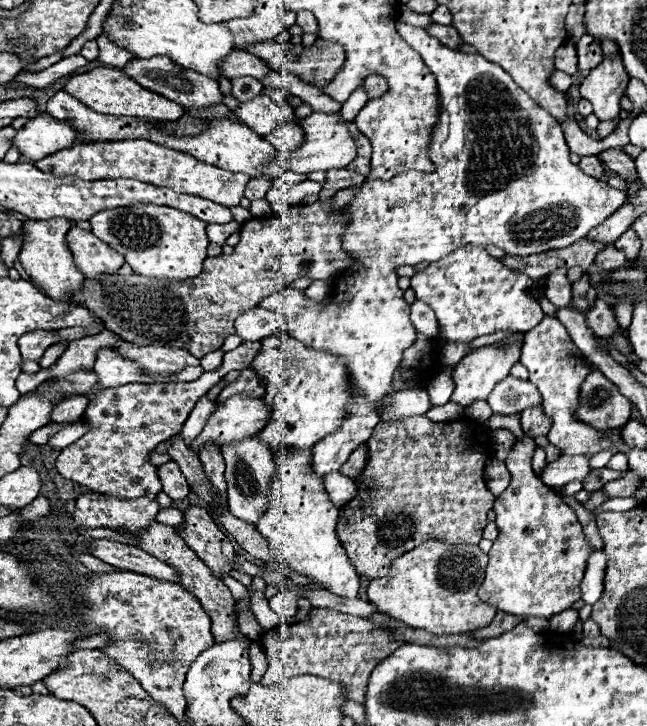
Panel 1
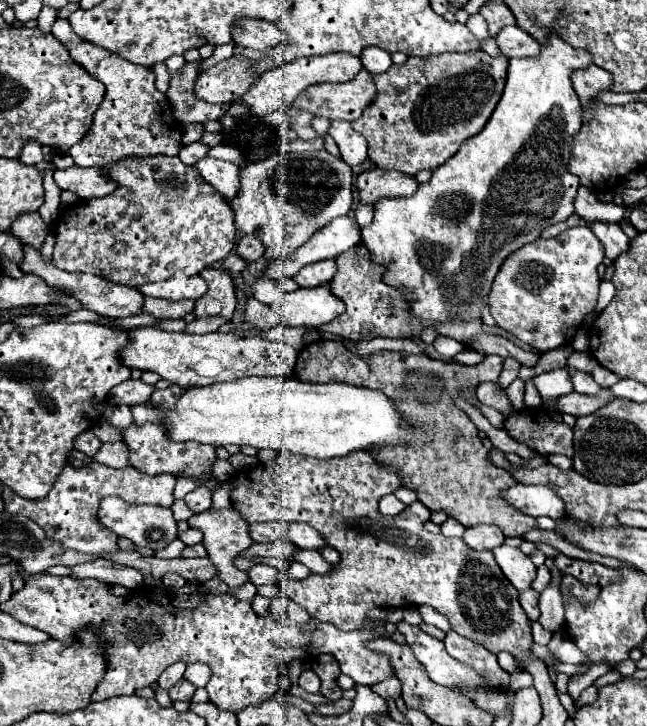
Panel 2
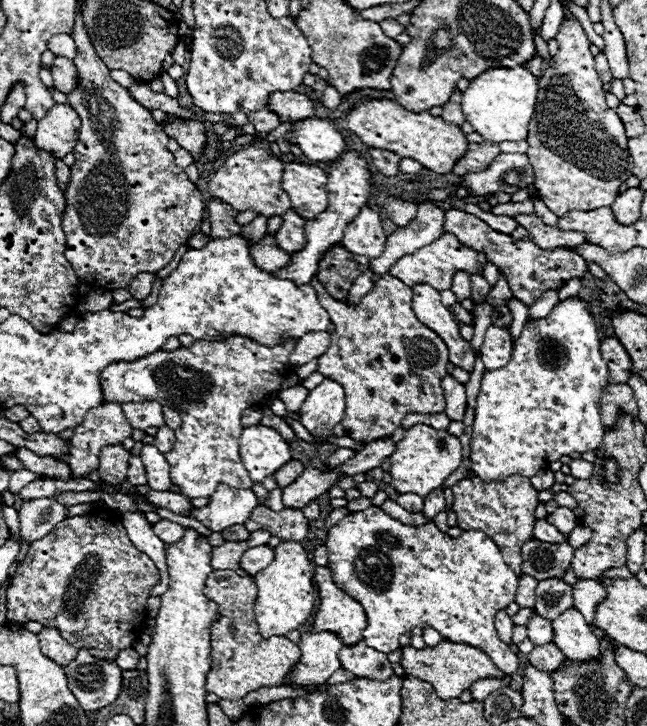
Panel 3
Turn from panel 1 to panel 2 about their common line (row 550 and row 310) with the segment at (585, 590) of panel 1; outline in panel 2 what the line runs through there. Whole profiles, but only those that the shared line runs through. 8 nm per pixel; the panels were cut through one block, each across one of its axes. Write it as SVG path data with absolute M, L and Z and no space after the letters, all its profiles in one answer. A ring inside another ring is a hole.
M610 280L600 282L600 294L598 294L598 304L596 304L594 312L602 312L602 310L612 302L614 292L616 292L616 290L614 290L614 284L612 284Z

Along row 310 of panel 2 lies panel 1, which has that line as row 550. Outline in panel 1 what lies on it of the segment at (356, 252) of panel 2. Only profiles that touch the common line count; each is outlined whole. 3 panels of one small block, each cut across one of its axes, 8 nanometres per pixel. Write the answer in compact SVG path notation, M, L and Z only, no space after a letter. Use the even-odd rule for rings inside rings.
M426 416L380 420L374 428L374 436L368 440L368 452L368 464L356 480L358 492L352 502L340 508L336 526L342 548L360 576L380 578L388 574L388 566L394 558L414 550L426 540L440 540L448 544L478 544L482 540L482 530L488 524L488 512L496 500L488 494L484 482L484 468L492 450L488 446L488 432L482 424L468 418L432 422Z

